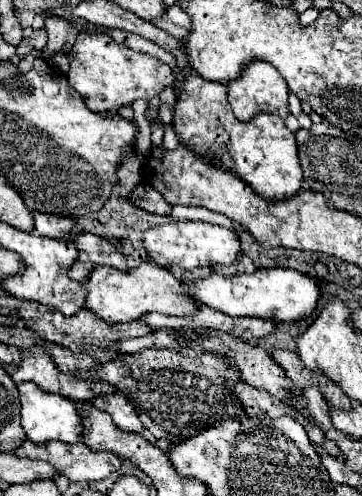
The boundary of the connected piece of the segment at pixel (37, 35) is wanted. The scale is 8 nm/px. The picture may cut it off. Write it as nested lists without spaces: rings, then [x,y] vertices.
[[[40,28],[40,30],[34,30],[30,36],[26,36],[20,44],[18,44],[18,56],[24,58],[26,54],[32,54],[32,50],[40,50],[46,46],[46,30]]]

